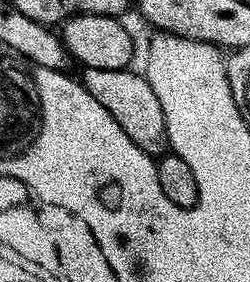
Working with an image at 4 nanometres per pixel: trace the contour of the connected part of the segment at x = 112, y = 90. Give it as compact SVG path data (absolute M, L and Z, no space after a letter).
M86 68L82 71L81 84L84 91L102 111L112 114L116 127L125 130L126 139L140 153L159 156L164 153L167 146L164 110L157 99L157 94L153 91L153 86L149 85L146 75L137 74L132 70L131 68L121 71Z

